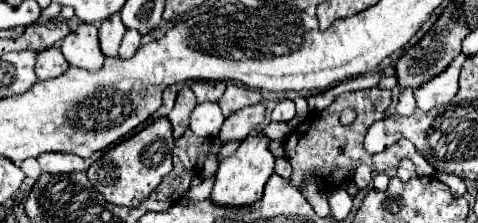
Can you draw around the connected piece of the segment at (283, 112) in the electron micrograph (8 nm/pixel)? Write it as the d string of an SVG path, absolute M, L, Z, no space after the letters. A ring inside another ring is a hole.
M290 99L280 101L272 111L272 121L290 121L294 117L294 103Z

